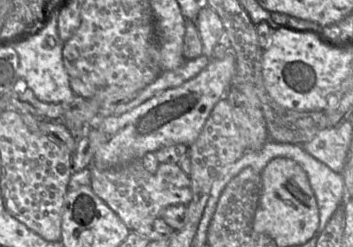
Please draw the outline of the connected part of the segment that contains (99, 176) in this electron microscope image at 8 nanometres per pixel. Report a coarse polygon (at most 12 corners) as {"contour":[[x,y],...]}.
{"contour":[[176,164],[91,166],[90,186],[130,231],[192,200]]}

